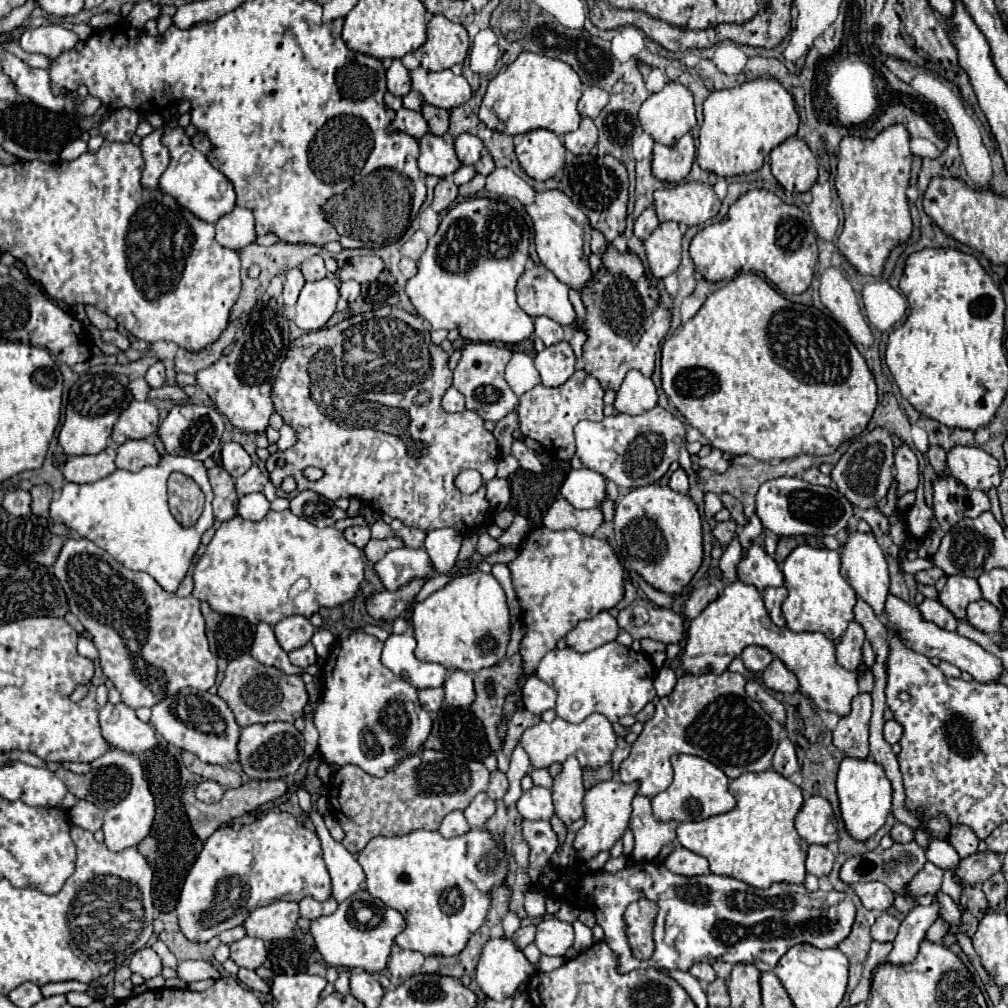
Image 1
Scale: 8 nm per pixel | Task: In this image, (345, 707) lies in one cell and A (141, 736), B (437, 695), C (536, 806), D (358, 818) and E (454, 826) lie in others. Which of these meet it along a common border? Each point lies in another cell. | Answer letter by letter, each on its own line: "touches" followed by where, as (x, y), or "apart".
A: apart
B: touches (421, 704)
C: apart
D: touches (385, 773)
E: apart

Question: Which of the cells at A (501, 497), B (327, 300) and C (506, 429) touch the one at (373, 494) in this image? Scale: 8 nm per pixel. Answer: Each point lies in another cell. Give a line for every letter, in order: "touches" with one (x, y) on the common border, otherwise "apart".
A: touches (486, 494)
B: touches (315, 330)
C: touches (496, 443)

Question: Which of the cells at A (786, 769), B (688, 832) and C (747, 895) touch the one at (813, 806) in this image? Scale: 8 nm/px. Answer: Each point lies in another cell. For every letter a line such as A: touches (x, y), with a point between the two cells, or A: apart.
A: apart
B: touches (796, 828)
C: apart

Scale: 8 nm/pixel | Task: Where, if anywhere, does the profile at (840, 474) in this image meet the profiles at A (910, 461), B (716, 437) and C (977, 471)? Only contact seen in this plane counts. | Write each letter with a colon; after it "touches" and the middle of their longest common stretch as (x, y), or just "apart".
A: touches (893, 465)
B: touches (857, 436)
C: apart

